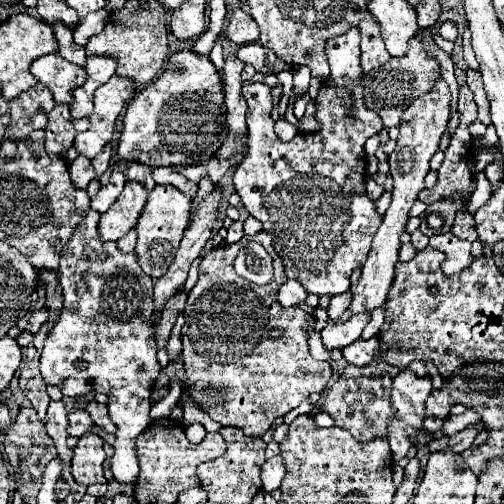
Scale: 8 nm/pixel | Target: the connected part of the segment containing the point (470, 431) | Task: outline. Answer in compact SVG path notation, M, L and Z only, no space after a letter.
M478 422L478 424L474 424L474 426L468 426L468 428L460 430L460 432L458 432L456 436L452 436L452 438L432 440L428 446L430 446L432 452L434 452L434 450L442 450L442 448L452 448L454 452L462 454L466 448L472 446L472 440L474 440L474 438L478 436L478 432L482 432L482 430L486 430L486 428L484 428L482 422Z

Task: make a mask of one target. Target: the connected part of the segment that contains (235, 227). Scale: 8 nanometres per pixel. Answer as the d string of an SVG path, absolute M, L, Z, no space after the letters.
M238 220L238 222L232 222L232 224L230 224L228 236L224 238L224 242L226 242L226 244L230 244L230 242L234 244L234 242L238 242L242 236L244 236L244 230L242 230L242 222Z

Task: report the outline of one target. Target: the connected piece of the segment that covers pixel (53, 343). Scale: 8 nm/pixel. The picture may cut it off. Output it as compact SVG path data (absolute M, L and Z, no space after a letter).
M90 210L82 224L76 228L70 242L64 246L60 256L60 270L58 280L62 286L64 296L64 310L54 324L40 356L40 374L46 384L58 386L64 396L80 396L84 392L104 392L108 396L108 414L110 420L116 424L116 444L114 444L114 458L112 458L112 472L118 482L136 484L138 478L138 456L136 456L136 438L148 428L152 422L150 418L150 394L154 382L162 370L156 358L156 340L152 340L152 288L154 282L148 278L134 252L124 254L120 252L116 242L102 242L98 236L98 220L100 214Z

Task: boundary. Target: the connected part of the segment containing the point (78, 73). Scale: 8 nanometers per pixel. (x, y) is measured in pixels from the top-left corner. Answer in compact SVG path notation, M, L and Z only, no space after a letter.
M60 54L40 56L32 64L30 72L36 76L38 82L42 82L54 94L56 104L70 104L72 90L82 86L88 78L84 68L64 60Z

